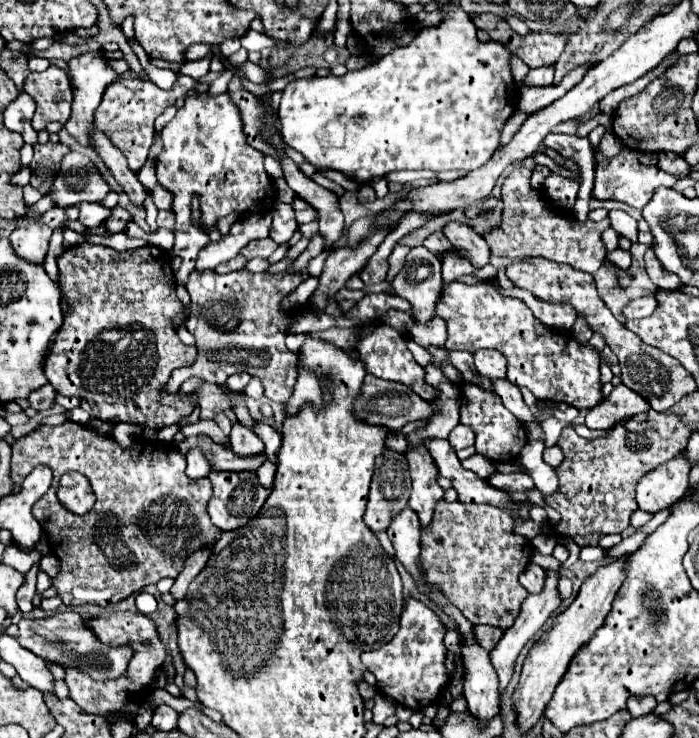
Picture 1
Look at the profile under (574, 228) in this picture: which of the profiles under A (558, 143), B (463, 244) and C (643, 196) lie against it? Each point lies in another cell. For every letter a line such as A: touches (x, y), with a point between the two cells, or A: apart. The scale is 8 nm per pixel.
A: touches (577, 219)
B: touches (487, 244)
C: apart

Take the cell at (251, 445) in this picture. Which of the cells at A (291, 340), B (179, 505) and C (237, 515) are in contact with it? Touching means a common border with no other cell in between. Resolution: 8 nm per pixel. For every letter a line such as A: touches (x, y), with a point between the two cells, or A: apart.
A: apart
B: apart
C: apart

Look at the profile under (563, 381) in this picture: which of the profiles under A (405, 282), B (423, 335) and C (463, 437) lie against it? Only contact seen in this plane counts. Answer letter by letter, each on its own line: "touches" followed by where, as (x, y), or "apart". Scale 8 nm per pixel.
A: touches (438, 299)
B: touches (446, 328)
C: apart

